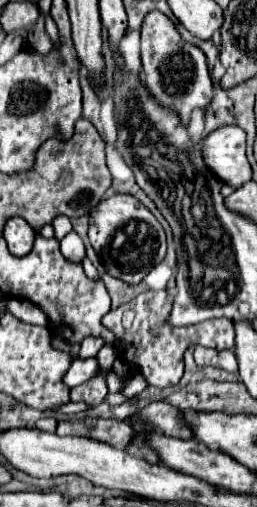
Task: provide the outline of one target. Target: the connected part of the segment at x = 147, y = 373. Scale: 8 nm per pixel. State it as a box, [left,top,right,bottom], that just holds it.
[102,290,234,388]

